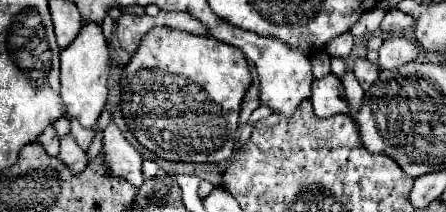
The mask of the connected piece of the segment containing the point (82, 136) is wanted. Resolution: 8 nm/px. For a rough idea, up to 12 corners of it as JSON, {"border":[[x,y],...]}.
{"border":[[76,120],[76,142],[88,150],[94,130],[80,126]]}

